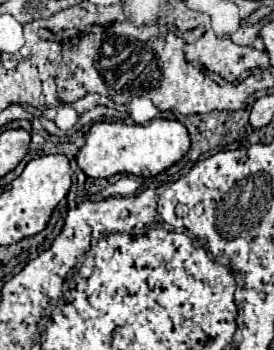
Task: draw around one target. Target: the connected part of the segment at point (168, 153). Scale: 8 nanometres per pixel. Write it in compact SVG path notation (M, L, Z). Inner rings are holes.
M154 118L148 124L124 124L124 122L94 122L86 134L86 144L78 154L78 166L90 178L108 178L114 174L156 176L162 170L176 164L190 148L188 130L178 120Z

